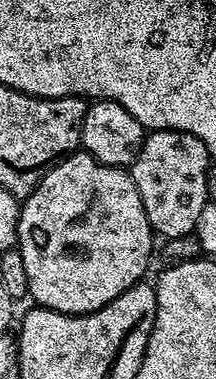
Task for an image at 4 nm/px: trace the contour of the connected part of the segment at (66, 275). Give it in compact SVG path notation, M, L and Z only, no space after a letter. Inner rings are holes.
M80 150L75 154L70 156L65 156L63 160L60 161L59 164L52 165L51 168L48 169L48 173L42 178L42 182L38 185L32 193L26 197L23 201L21 210L20 210L20 243L18 245L20 249L20 253L22 254L22 262L26 262L26 278L28 279L28 296L31 297L39 307L42 308L52 308L55 312L66 312L69 314L83 314L86 312L97 312L102 306L106 306L111 302L114 298L118 298L118 294L122 294L126 290L130 290L130 286L134 286L135 284L141 283L145 279L144 271L148 268L148 259L151 256L154 256L154 248L152 252L152 240L154 241L154 229L152 223L146 218L146 210L142 206L142 198L138 194L138 190L134 186L134 182L132 181L131 175L125 169L115 168L114 166L106 166L102 162L98 162L93 158L93 156L89 156L87 152Z

